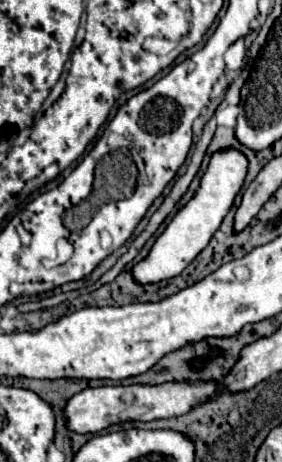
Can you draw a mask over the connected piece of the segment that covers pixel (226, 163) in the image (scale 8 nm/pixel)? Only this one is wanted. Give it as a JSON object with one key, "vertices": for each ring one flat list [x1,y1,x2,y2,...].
{"vertices":[[226,147,212,153,208,169,202,175,194,197,174,215,174,219,168,223,162,235,154,241,150,253,132,267,134,281,138,285,152,285,180,275,184,267,188,267,188,263,192,263,192,259,196,259,196,255,210,243,212,235,220,227,228,209,232,207,238,191,242,189,246,173,248,173,248,159,242,151]]}

